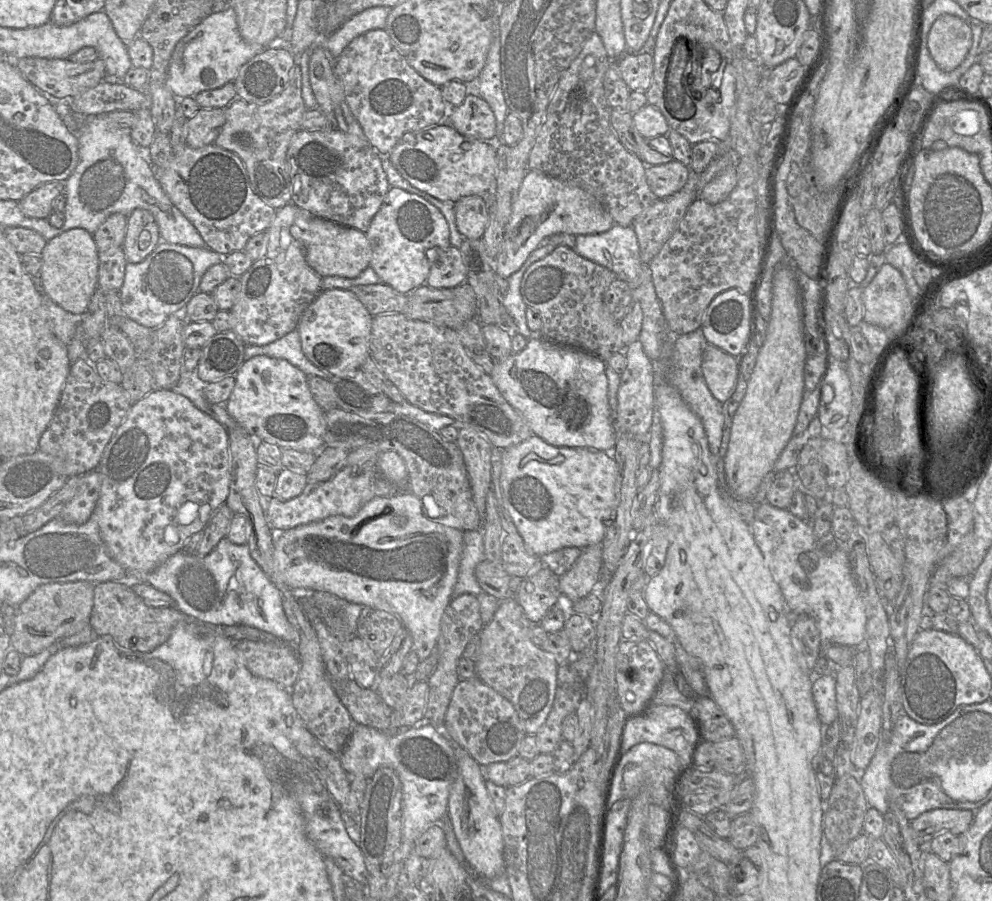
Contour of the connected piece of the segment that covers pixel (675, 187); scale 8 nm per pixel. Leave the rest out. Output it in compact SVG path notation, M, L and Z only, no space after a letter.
M675 159L664 164L646 166L645 173L651 192L658 199L678 192L690 177L689 167Z

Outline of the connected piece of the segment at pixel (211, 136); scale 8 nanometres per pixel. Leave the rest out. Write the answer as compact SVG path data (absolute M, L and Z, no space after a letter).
M200 108L186 121L186 145L191 148L201 148L214 143L224 123L224 108Z

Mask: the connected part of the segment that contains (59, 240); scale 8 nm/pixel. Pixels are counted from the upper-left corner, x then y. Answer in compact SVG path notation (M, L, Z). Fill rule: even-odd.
M72 228L52 238L42 253L39 286L44 296L65 311L84 314L98 288L99 251L93 235L83 228Z

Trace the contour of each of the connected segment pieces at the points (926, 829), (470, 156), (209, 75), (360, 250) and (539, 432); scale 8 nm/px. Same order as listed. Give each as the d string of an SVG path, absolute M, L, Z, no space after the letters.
M934 809L927 811L911 823L913 838L921 849L927 849L932 839L942 832L949 831L961 835L971 825L974 812L963 809Z
M449 123L406 135L387 157L399 173L414 187L445 202L455 203L469 195L487 195L497 179L497 141L464 136Z
M227 5L204 18L177 43L168 67L167 88L177 99L220 88L233 82L239 69L262 50L243 40L235 10Z
M299 211L290 232L302 243L309 266L323 278L327 276L355 278L370 265L372 257L370 242L366 233L356 228Z
M533 335L521 352L495 362L490 377L504 399L525 419L532 433L550 445L611 452L616 444L616 430L608 402L606 367L607 363L594 354Z

